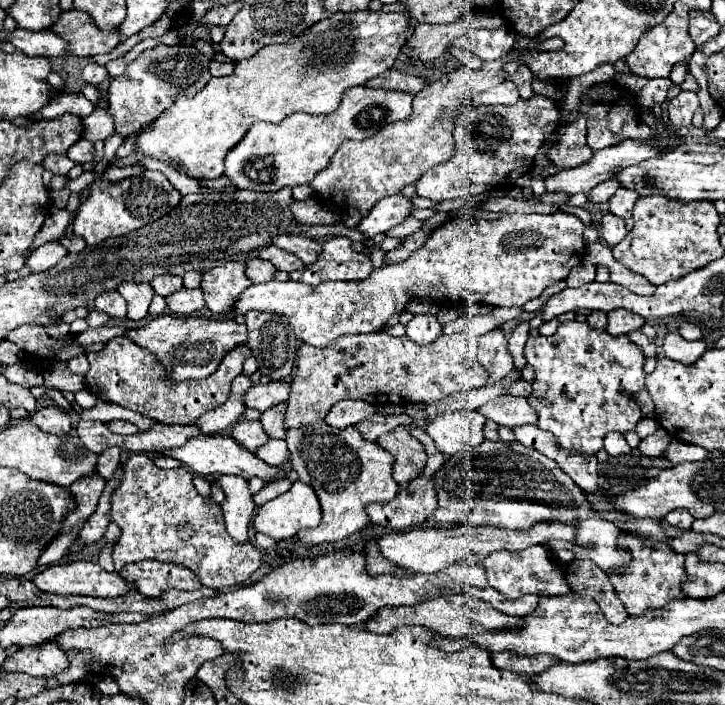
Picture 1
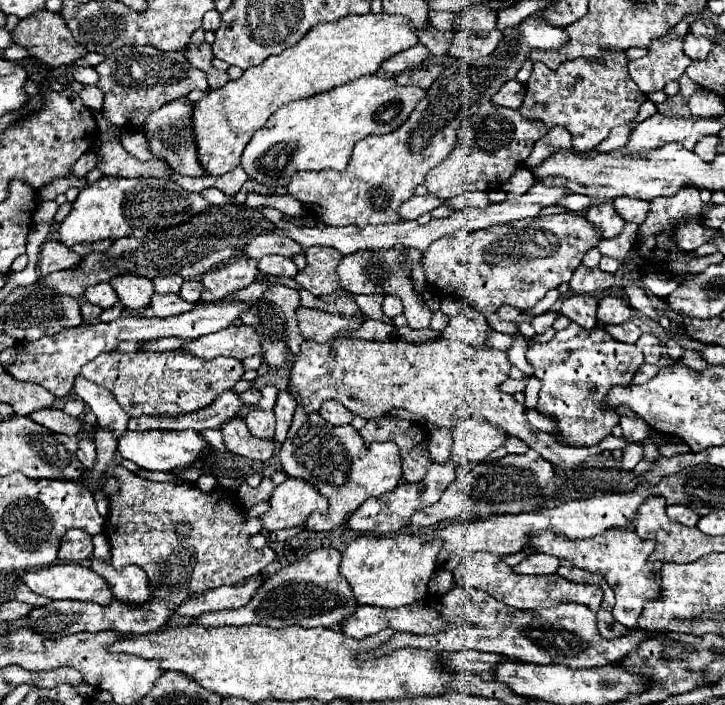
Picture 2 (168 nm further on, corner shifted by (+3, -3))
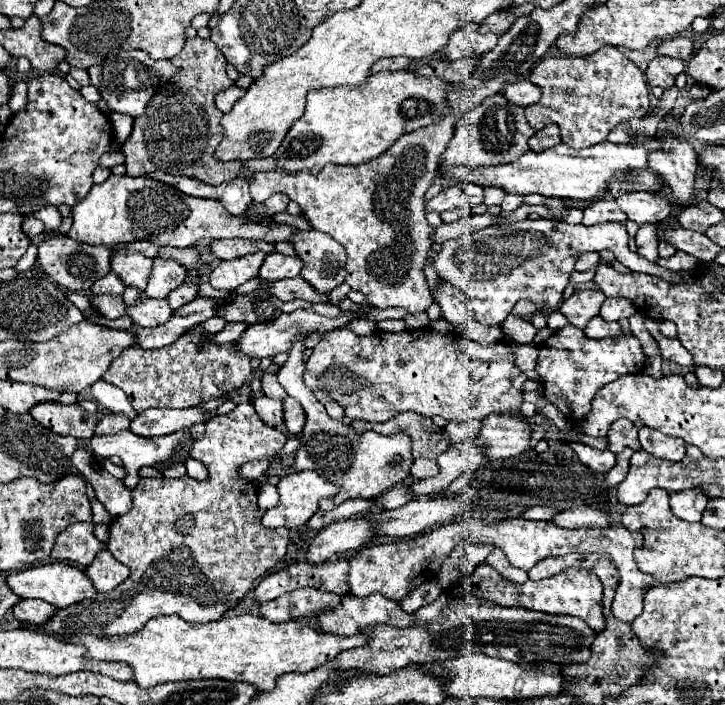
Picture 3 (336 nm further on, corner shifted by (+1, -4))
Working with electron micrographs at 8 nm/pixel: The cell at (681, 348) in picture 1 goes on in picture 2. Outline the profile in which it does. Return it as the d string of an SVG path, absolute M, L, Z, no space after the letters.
M685 351L683 359L681 359L679 363L683 363L683 365L691 367L693 371L705 371L705 367L707 367L705 359L701 359L701 355L699 355L699 353L695 353L695 351Z

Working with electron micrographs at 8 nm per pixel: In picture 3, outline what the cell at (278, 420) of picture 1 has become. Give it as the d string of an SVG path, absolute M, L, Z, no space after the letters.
M287 396L283 400L283 416L285 416L285 428L287 428L287 432L291 436L297 436L303 430L303 424L305 424L305 412L299 406L299 402Z

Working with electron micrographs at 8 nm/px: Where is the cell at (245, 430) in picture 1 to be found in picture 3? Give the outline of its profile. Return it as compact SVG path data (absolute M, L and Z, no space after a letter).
M259 396L253 400L255 412L263 424L271 428L281 428L283 426L283 404L279 400L271 400L267 396Z

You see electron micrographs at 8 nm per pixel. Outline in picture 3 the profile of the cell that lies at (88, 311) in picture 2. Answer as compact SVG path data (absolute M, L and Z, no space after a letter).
M91 296L91 308L111 320L125 314L125 304L121 296Z

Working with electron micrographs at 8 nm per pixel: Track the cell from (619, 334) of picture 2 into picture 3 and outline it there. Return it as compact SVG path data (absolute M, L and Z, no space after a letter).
M595 316L583 330L591 338L607 338L607 336L621 336L623 328L619 322L605 322L601 316Z

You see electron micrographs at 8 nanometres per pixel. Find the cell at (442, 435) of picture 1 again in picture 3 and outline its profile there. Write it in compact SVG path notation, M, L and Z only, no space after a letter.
M491 414L481 420L479 438L485 442L485 456L489 460L501 460L529 450L531 428L525 426L519 418Z

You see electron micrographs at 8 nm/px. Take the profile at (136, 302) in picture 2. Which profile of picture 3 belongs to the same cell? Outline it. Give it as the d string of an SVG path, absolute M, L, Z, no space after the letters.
M115 252L111 256L111 270L125 282L127 288L137 288L139 292L145 292L147 288L151 264L153 260L143 254Z

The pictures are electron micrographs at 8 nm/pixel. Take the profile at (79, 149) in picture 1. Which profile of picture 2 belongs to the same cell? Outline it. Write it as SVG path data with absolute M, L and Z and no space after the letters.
M113 129L105 133L105 143L101 141L99 147L99 169L105 175L115 175L115 177L155 177L155 179L165 179L171 181L173 169L169 169L163 161L149 159L149 161L139 161L133 159L123 147L119 137L115 135Z

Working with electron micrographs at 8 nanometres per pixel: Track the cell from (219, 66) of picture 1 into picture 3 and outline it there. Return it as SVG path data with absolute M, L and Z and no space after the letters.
M195 36L185 42L183 50L171 58L171 62L181 68L181 74L167 86L159 88L147 104L145 114L135 120L129 140L123 144L127 174L143 176L145 172L161 170L173 176L189 176L213 186L237 176L251 178L251 172L243 170L241 162L217 162L213 158L213 152L223 138L223 128L219 124L223 112L215 106L215 94L233 86L225 74L225 56L209 38Z

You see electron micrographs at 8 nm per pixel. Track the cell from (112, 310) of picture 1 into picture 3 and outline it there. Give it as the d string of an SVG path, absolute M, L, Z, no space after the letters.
M109 272L107 276L95 280L95 284L91 286L91 294L109 294L109 296L121 296L125 292L125 284L123 280L119 280L113 272Z

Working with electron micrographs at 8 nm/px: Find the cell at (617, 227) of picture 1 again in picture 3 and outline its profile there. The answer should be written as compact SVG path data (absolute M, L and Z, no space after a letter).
M597 200L593 204L589 204L585 210L582 224L585 226L593 226L593 224L601 224L601 222L625 222L627 216L619 210L619 206L613 200Z

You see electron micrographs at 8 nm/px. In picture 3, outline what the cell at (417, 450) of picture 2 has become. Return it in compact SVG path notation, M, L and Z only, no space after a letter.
M399 412L387 422L365 422L365 420L355 420L351 424L357 434L365 430L375 430L379 434L397 434L405 432L411 438L411 448L413 448L413 466L411 466L411 476L415 480L419 478L431 478L437 476L439 466L437 466L437 456L449 448L449 438L443 434L441 428L435 428L433 420L415 412Z

